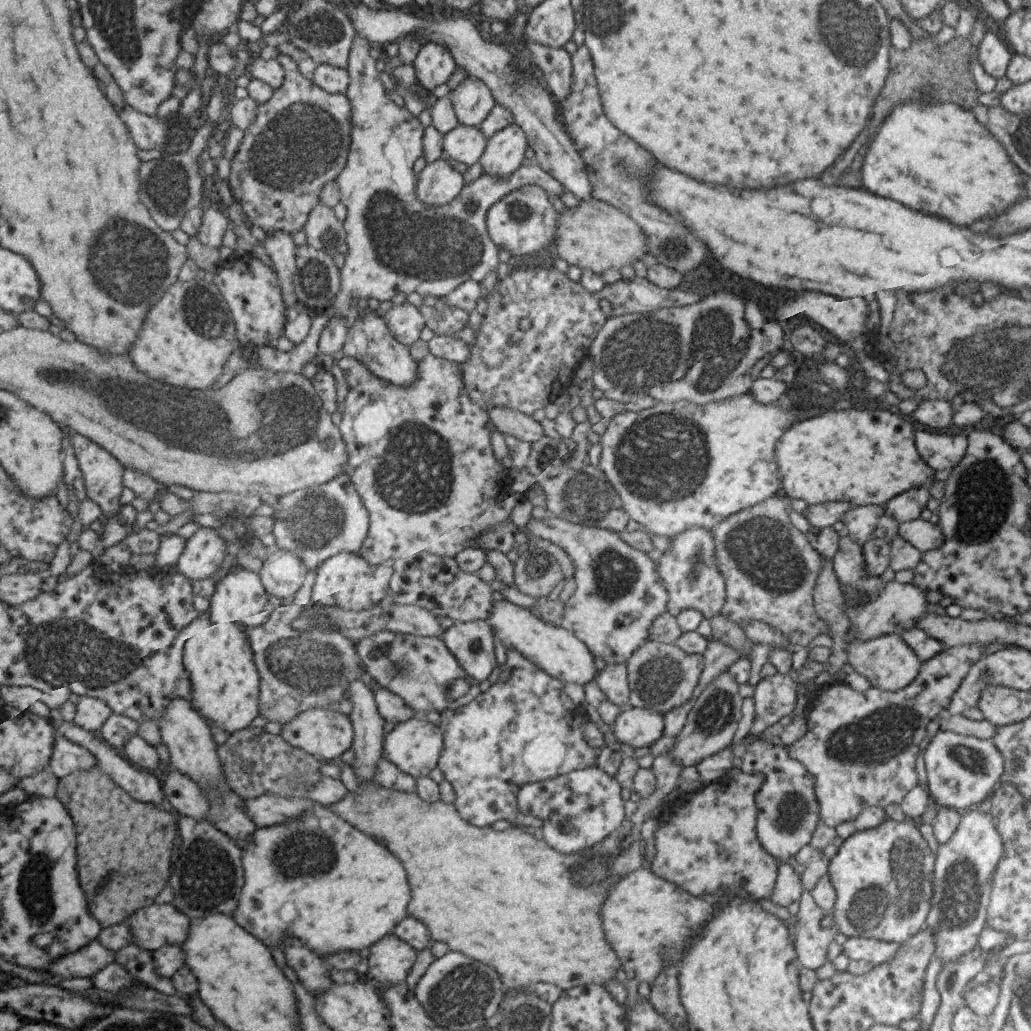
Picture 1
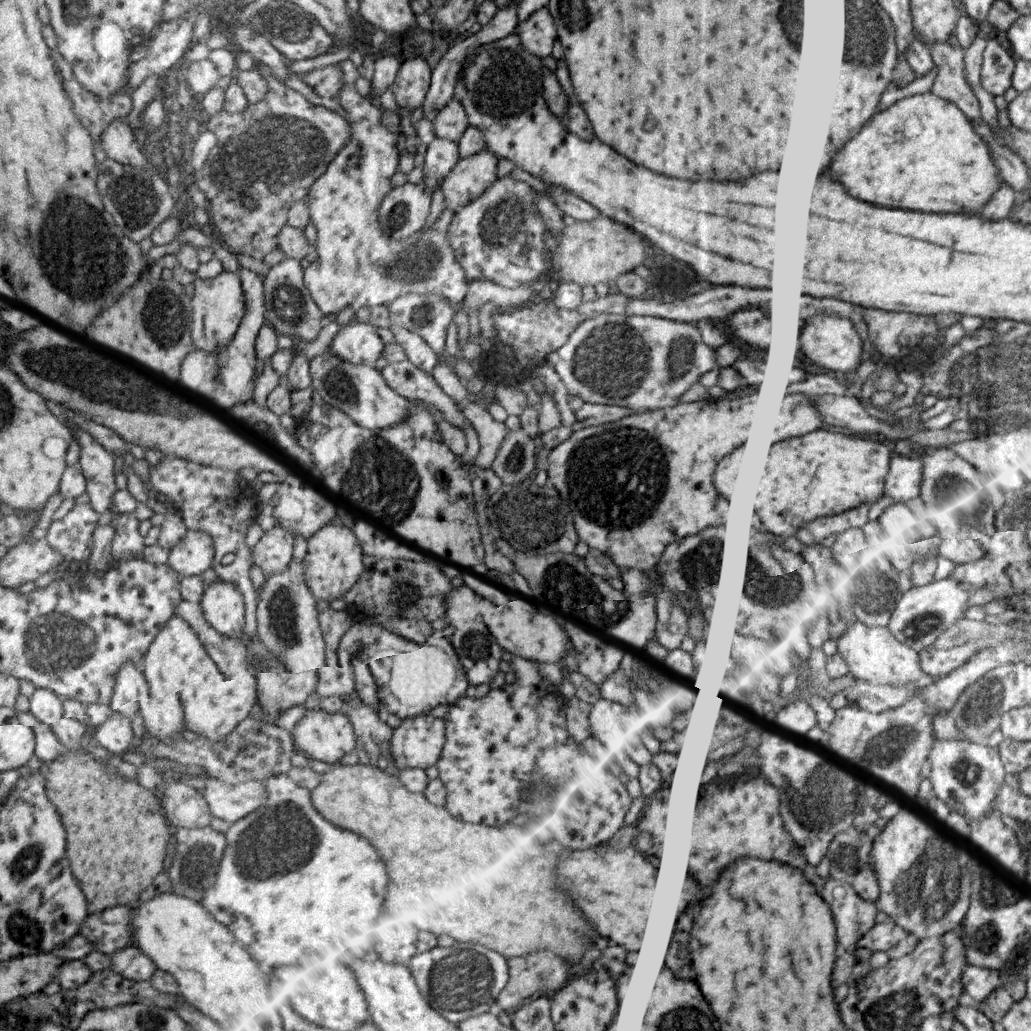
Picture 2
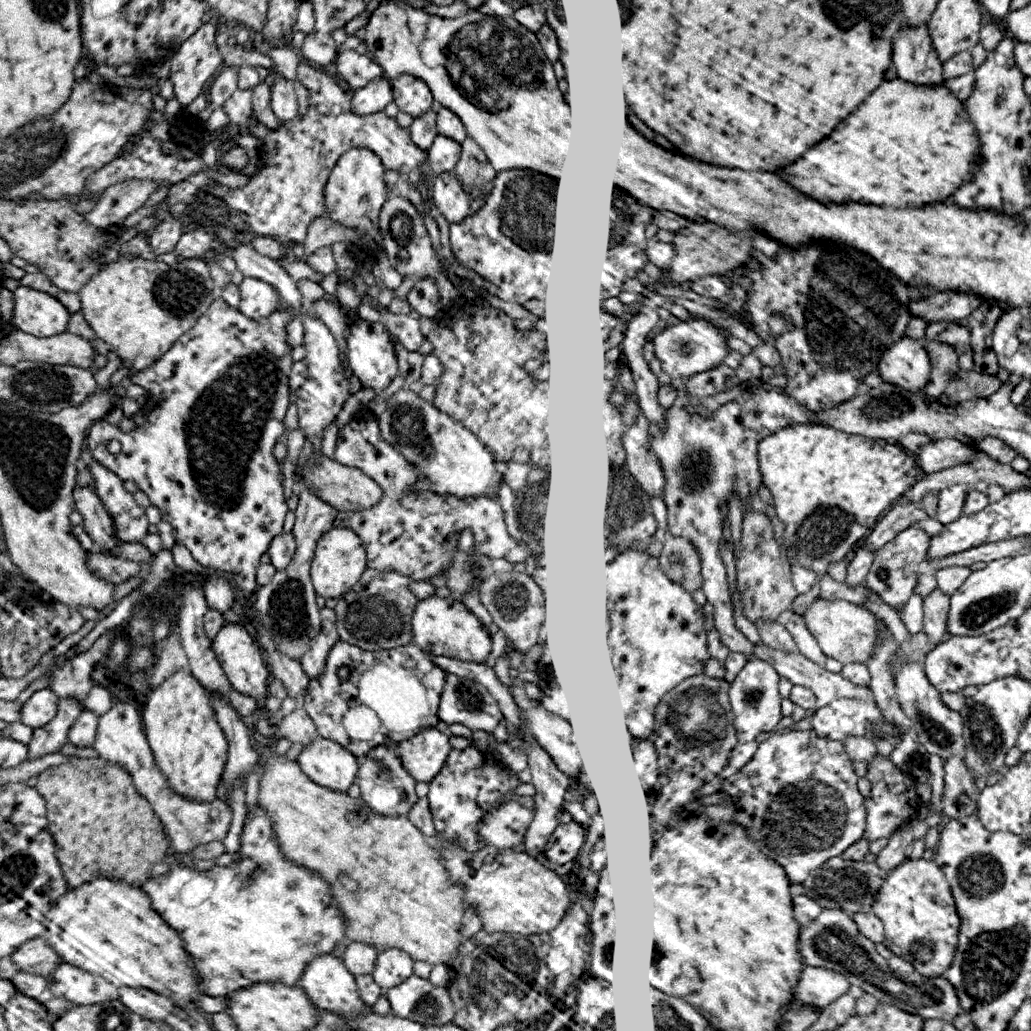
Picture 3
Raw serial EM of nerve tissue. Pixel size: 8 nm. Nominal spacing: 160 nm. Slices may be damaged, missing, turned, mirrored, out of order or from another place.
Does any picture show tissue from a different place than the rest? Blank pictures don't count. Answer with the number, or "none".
none

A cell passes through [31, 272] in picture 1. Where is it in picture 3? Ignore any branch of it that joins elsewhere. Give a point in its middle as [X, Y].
[39, 313]

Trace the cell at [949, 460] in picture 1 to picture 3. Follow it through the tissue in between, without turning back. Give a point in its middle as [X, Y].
[950, 500]

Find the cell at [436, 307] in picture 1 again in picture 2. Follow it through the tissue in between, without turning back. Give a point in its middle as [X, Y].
[417, 352]

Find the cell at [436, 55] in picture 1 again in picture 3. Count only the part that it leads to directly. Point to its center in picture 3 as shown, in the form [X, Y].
[413, 97]

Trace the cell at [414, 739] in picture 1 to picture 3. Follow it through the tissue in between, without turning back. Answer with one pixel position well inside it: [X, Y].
[422, 756]

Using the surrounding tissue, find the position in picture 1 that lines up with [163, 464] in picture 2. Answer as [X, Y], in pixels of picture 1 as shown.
[174, 483]

